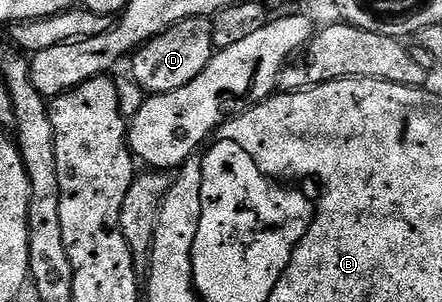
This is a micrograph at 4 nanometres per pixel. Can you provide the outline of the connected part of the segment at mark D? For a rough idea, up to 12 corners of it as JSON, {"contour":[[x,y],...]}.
{"contour":[[212,19],[171,26],[132,53],[131,79],[155,96],[199,78]]}

